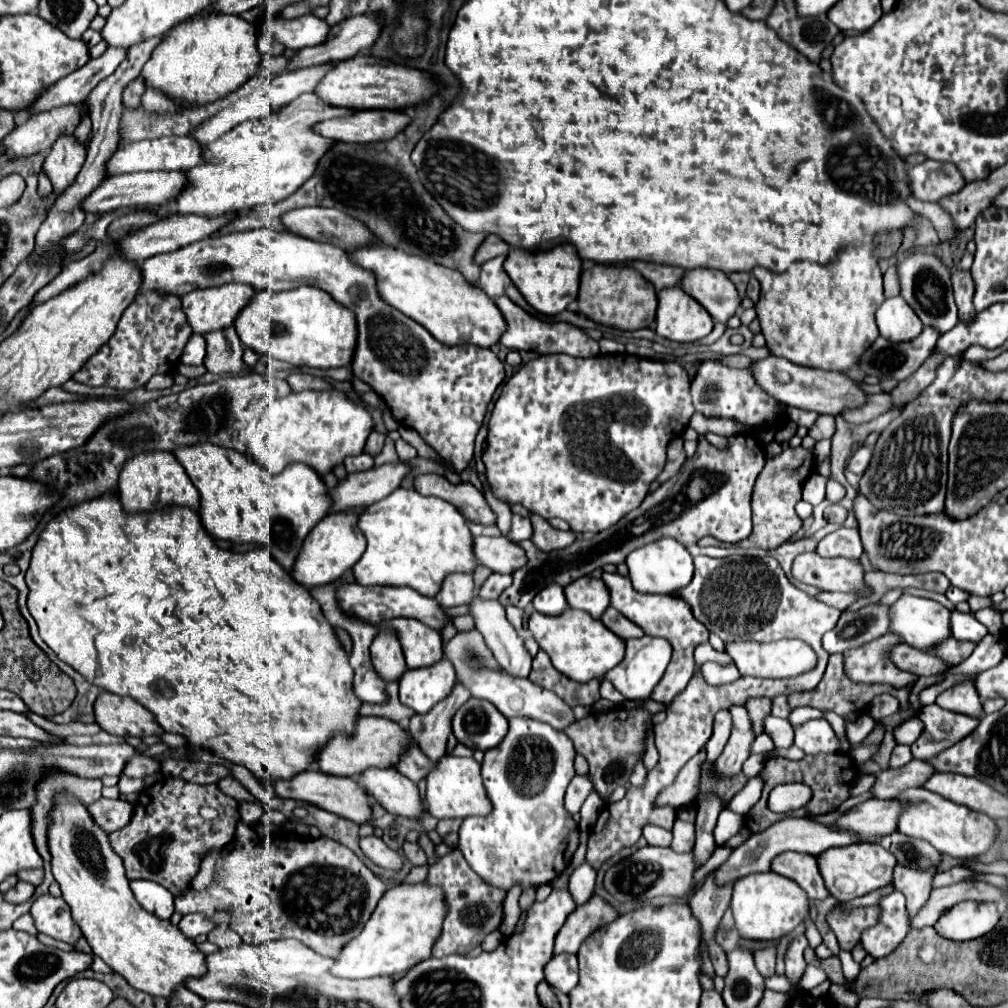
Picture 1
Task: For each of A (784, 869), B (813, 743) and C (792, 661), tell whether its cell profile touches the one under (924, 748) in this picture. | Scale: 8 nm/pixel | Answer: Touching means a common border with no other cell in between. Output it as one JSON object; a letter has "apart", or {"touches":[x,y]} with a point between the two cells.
{"A":"apart","B":"apart","C":"apart"}

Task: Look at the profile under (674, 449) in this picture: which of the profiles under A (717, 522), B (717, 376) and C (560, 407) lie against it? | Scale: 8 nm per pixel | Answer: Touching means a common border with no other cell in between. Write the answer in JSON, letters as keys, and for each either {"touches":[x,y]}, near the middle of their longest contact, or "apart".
{"A":{"touches":[676,472]},"B":"apart","C":{"touches":[666,455]}}

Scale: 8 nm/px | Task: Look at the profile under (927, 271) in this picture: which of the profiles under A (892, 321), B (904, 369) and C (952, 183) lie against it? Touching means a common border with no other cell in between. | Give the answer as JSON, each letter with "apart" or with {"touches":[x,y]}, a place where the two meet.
{"A":{"touches":[912,309]},"B":{"touches":[933,328]},"C":"apart"}

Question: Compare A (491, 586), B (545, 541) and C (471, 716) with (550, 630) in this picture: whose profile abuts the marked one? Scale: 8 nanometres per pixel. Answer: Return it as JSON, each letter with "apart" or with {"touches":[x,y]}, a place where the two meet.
{"A":"apart","B":"apart","C":"apart"}

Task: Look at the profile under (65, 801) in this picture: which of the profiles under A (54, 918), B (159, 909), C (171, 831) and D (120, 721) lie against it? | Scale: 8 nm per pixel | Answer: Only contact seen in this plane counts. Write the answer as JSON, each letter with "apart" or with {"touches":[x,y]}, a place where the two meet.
{"A":{"touches":[71,915]},"B":{"touches":[143,907]},"C":{"touches":[119,856]},"D":"apart"}

